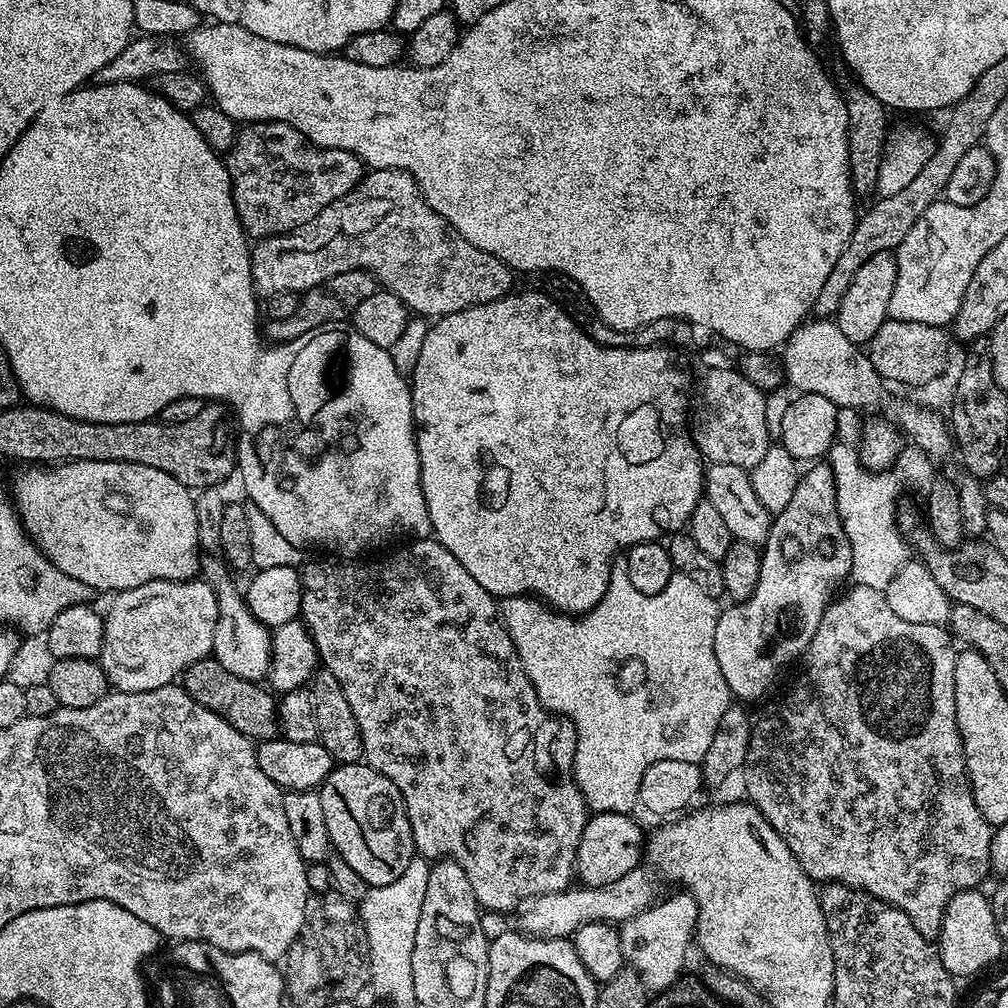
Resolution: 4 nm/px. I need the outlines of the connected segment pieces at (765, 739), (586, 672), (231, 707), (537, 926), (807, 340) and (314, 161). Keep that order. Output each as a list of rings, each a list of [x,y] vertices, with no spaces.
[[[861,584],[852,586],[845,596],[837,595],[822,614],[822,620],[818,622],[810,644],[798,661],[800,673],[793,678],[784,701],[769,716],[753,723],[750,750],[746,750],[742,769],[744,788],[748,791],[747,799],[755,808],[759,808],[772,829],[784,839],[786,846],[790,846],[794,858],[798,858],[802,870],[811,880],[845,884],[860,892],[869,892],[874,898],[902,910],[902,914],[914,922],[914,930],[931,941],[939,937],[942,918],[950,898],[954,898],[956,892],[979,889],[980,883],[987,878],[992,868],[994,828],[986,822],[974,802],[964,761],[962,738],[958,734],[954,706],[954,666],[957,655],[957,645],[947,627],[906,622],[906,618],[898,618],[894,610],[890,610],[881,589]]]
[[[624,562],[613,563],[610,582],[606,594],[589,612],[580,615],[557,614],[543,600],[535,596],[510,596],[503,601],[502,619],[504,629],[510,634],[514,646],[518,650],[518,658],[534,686],[536,696],[541,704],[558,716],[566,717],[576,727],[576,753],[572,763],[572,772],[576,776],[576,784],[582,790],[584,800],[593,813],[627,812],[637,807],[642,786],[642,774],[654,766],[654,762],[663,760],[681,760],[700,764],[706,750],[710,750],[710,742],[714,742],[714,730],[718,730],[718,722],[722,714],[726,714],[729,704],[733,703],[732,691],[726,686],[726,678],[722,678],[722,670],[718,667],[718,658],[714,658],[714,626],[718,626],[721,605],[710,594],[705,594],[690,578],[673,574],[670,582],[658,594],[642,594],[634,590],[634,582],[628,577],[628,566]]]
[[[209,658],[194,662],[182,673],[182,687],[186,694],[190,694],[190,698],[194,698],[194,702],[198,702],[198,706],[206,706],[206,710],[230,722],[234,730],[238,730],[249,740],[272,742],[277,739],[280,732],[278,700],[263,683],[230,674],[225,666]]]
[[[643,867],[624,874],[607,886],[585,888],[574,886],[564,892],[551,892],[527,900],[517,909],[519,929],[537,939],[567,939],[584,925],[597,923],[620,924],[648,911],[655,903],[656,888]]]
[[[812,318],[801,323],[784,341],[783,352],[782,367],[787,387],[796,388],[792,390],[797,393],[822,394],[822,398],[830,398],[837,408],[881,408],[889,416],[885,417],[905,437],[908,435],[930,459],[944,460],[953,455],[954,441],[949,421],[945,417],[943,420],[932,408],[923,408],[908,400],[892,400],[888,393],[889,385],[875,372],[867,351],[850,342],[850,338],[838,330],[835,319]]]
[[[273,120],[252,122],[241,127],[236,134],[235,146],[227,153],[226,163],[232,179],[234,206],[244,234],[249,238],[277,236],[309,224],[320,211],[330,206],[330,202],[353,192],[366,175],[366,165],[354,154],[346,150],[320,148],[294,130],[294,126]]]

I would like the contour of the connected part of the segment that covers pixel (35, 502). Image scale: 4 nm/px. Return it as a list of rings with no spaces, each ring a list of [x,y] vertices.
[[[74,460],[55,466],[24,466],[21,472],[10,483],[10,496],[16,506],[16,512],[24,523],[24,531],[40,548],[40,552],[62,574],[70,574],[70,578],[78,578],[89,590],[96,588],[100,592],[115,594],[125,592],[134,586],[142,586],[151,580],[191,580],[199,573],[202,549],[199,544],[198,522],[195,518],[194,496],[189,488],[182,486],[170,474],[162,474],[162,470],[154,470],[154,466],[138,466],[130,462],[90,462]]]

